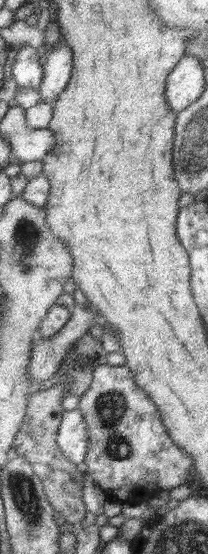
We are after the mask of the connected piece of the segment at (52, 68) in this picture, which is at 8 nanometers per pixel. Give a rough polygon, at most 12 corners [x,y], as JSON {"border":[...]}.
{"border":[[55,45],[44,64],[39,92],[55,103],[73,77],[74,54]]}

